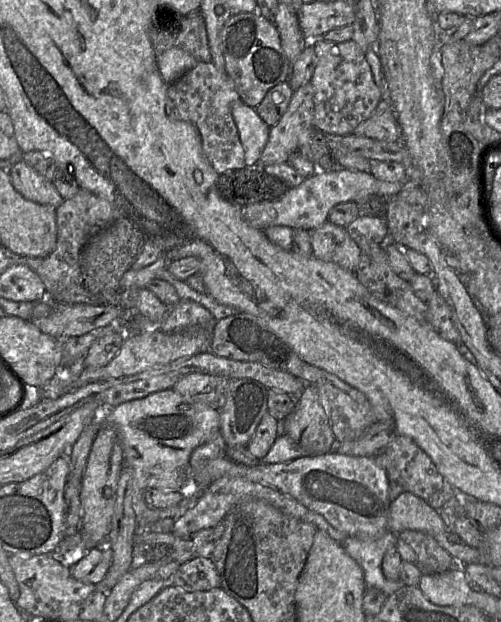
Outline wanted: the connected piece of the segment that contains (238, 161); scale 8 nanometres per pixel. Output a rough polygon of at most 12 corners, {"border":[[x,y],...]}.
{"border":[[199,62],[168,86],[170,116],[192,123],[222,174],[245,168],[233,80]]}

